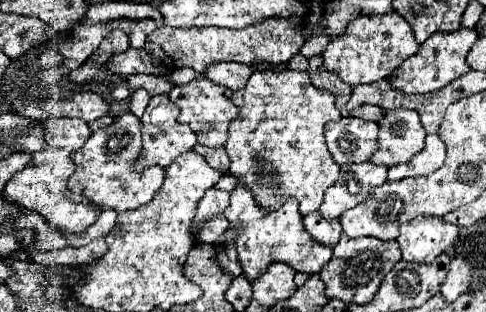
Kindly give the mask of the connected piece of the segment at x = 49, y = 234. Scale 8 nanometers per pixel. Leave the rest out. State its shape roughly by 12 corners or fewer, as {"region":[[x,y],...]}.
{"region":[[26,210],[18,228],[36,232],[32,248],[60,250],[66,246],[44,216]]}

